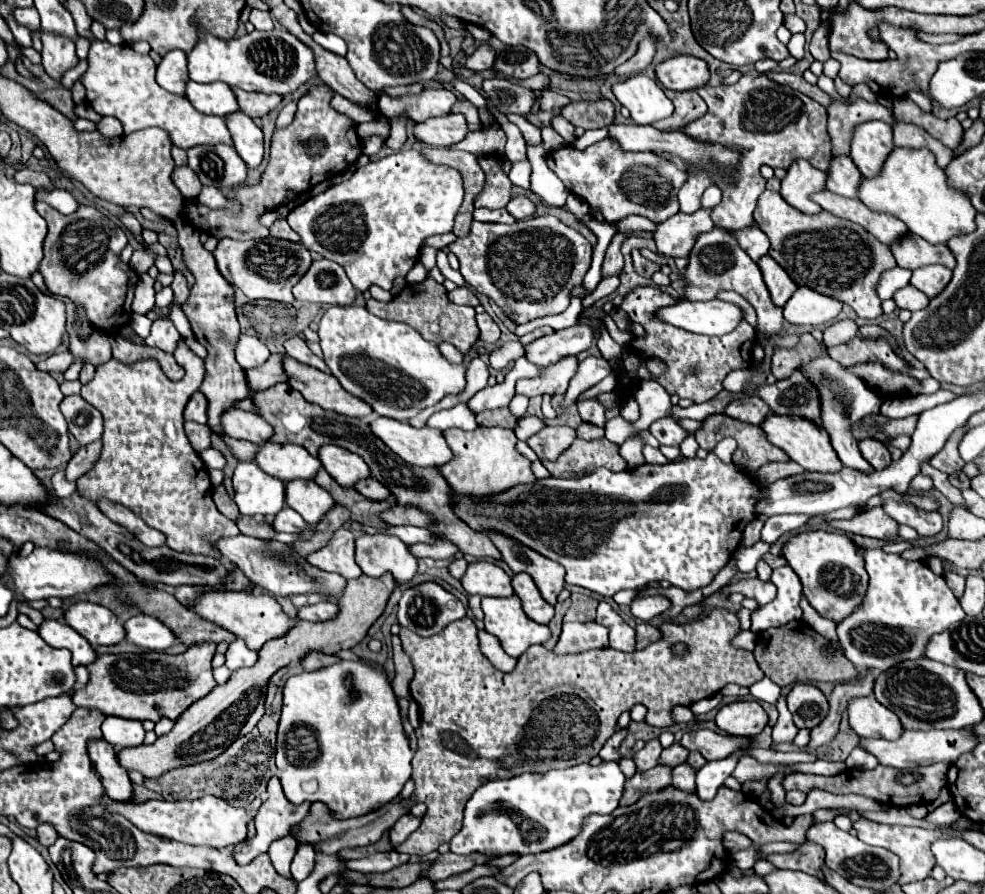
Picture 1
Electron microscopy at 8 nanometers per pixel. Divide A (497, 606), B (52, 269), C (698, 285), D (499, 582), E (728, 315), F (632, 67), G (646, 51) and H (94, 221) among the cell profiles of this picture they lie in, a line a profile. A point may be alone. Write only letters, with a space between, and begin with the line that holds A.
A
B H
C
D
E
F G

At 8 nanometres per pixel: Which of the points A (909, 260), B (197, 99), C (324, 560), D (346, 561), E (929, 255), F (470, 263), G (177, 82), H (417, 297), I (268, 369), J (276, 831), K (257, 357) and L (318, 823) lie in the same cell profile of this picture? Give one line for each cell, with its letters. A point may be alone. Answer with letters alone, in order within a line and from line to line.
A E
B
C D
F
G
H
I
J
K
L

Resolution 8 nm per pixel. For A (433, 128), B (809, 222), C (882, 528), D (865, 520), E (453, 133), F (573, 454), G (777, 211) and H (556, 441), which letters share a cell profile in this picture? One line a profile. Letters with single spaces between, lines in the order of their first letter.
A E
B G
C D
F
H

